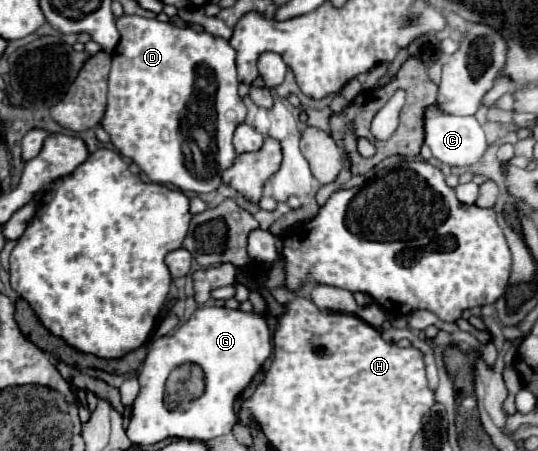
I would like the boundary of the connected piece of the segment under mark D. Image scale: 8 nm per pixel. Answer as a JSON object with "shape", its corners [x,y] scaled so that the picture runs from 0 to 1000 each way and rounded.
{"shape":[[[223,35],[216,44],[219,71],[223,71],[223,93],[208,115],[208,155],[204,155],[204,173],[201,173],[201,239],[197,239],[197,257],[190,266],[190,284],[204,297],[204,315],[219,328],[219,337],[234,350],[242,350],[249,364],[260,368],[260,377],[290,408],[316,408],[338,426],[364,426],[364,430],[379,430],[379,426],[394,426],[413,408],[413,386],[416,377],[424,377],[435,355],[439,355],[439,337],[431,324],[431,297],[439,288],[442,275],[454,271],[457,262],[457,235],[450,226],[450,217],[442,213],[442,177],[439,177],[439,115],[435,106],[424,98],[424,89],[394,80],[390,71],[375,67],[364,71],[357,62],[327,62],[316,49],[297,49],[294,40],[268,40],[268,35]]]}

